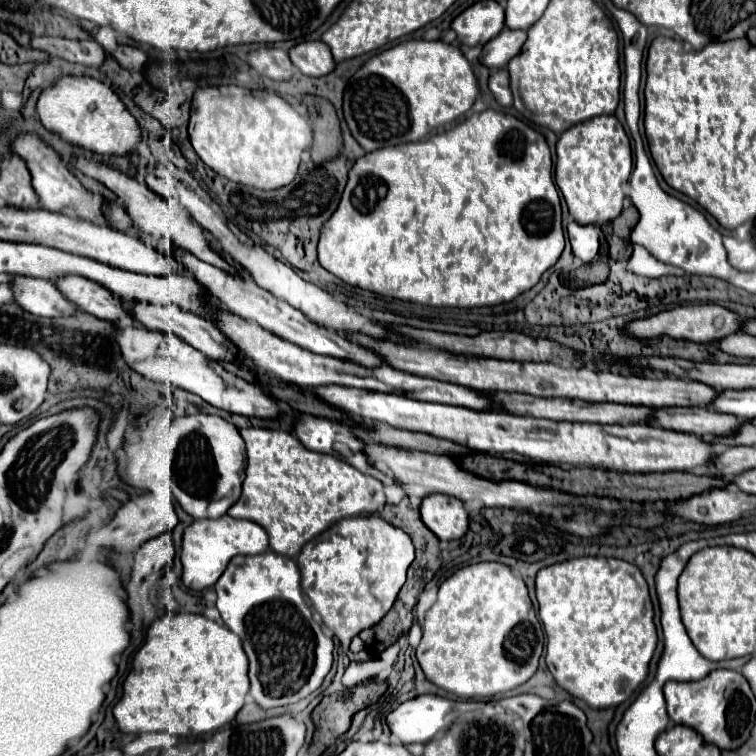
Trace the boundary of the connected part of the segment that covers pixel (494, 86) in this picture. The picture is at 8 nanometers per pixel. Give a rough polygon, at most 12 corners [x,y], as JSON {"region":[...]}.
{"region":[[491,72],[489,88],[501,106],[513,104],[509,72]]}

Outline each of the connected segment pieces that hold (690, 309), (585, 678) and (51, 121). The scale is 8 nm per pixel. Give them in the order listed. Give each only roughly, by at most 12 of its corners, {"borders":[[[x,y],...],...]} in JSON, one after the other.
{"borders":[[[715,304],[677,306],[625,332],[699,344],[743,332],[743,316]],[[593,556],[537,574],[547,668],[603,710],[657,648],[637,566]],[[59,76],[37,116],[101,156],[131,154],[143,130],[107,84]]]}

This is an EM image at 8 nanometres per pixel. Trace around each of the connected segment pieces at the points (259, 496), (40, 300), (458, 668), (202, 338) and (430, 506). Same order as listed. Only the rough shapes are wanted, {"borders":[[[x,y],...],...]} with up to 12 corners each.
{"borders":[[[241,428],[247,476],[229,516],[273,552],[381,512],[383,484],[293,434]],[[13,276],[15,302],[35,316],[75,310],[49,280]],[[457,570],[427,610],[429,682],[488,701],[527,682],[543,626],[519,574]],[[129,302],[133,322],[175,334],[207,358],[249,374],[211,322],[175,304]],[[445,494],[425,496],[419,514],[439,540],[469,530],[463,502]]]}

